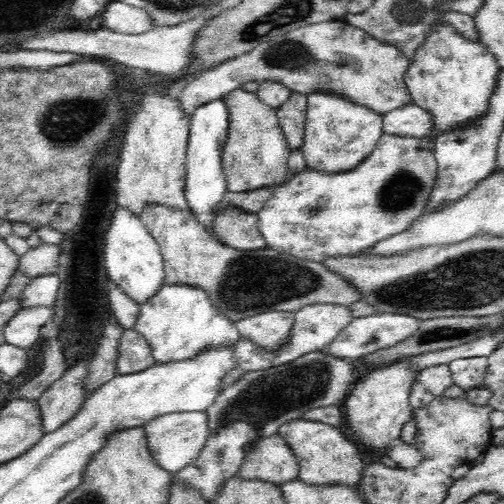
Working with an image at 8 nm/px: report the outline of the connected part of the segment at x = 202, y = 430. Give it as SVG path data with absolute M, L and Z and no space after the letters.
M206 411L163 414L149 420L143 427L146 433L148 450L154 460L158 463L158 466L173 474L198 458L210 436Z

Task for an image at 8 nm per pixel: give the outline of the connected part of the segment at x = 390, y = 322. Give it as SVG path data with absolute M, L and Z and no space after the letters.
M375 313L372 316L362 316L362 318L354 318L351 324L346 326L337 336L336 340L325 350L326 353L334 357L346 358L349 361L356 358L364 357L378 350L396 346L398 342L410 338L418 328L420 328L421 320L408 314L384 314Z

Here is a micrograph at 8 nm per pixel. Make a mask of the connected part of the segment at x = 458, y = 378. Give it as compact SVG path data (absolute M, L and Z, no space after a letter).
M487 357L457 358L450 362L449 367L454 384L468 392L478 389L485 381L489 362Z

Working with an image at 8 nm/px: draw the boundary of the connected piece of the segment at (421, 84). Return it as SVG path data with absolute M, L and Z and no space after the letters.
M440 21L431 26L426 42L414 51L413 59L405 72L405 83L413 103L430 111L434 121L434 139L442 131L449 131L462 125L474 123L473 120L482 116L489 107L490 95L495 89L495 80L500 65L492 51L483 43L465 38L450 23Z

